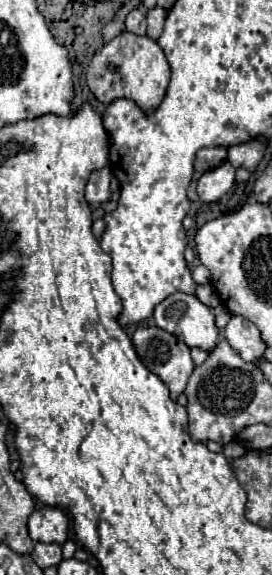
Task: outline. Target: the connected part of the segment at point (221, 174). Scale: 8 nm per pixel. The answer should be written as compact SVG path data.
M229 162L217 166L217 170L205 172L197 182L199 198L207 204L217 202L235 184L235 173L236 169Z

